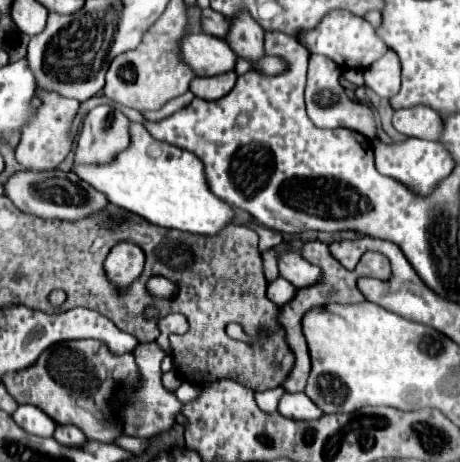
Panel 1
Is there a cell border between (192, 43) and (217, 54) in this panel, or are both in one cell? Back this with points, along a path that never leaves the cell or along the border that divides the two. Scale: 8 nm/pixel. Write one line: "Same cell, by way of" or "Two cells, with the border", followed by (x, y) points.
Same cell, by way of (207, 47)

